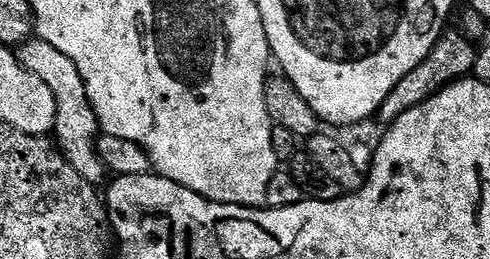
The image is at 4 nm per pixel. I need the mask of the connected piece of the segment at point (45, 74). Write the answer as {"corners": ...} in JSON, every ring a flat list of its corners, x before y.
{"corners":[[38,39,24,41,18,46,17,56,29,72,37,75,37,79,41,79,49,87,49,91,53,91,53,99,57,103,53,141,59,152,71,164,73,171,77,171,77,175,81,175,91,185,102,186,108,180,109,170,95,152,95,143,101,136,99,120,89,103,85,83,77,67,73,67,73,59,68,59,61,55,61,51,57,51,57,47]]}

